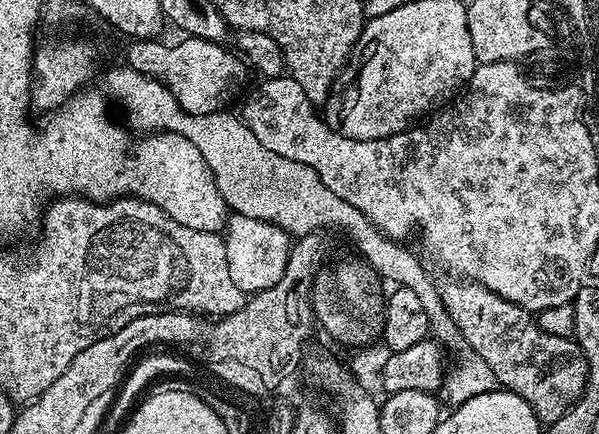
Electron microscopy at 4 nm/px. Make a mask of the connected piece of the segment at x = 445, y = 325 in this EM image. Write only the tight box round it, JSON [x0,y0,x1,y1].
[108,67,457,342]

